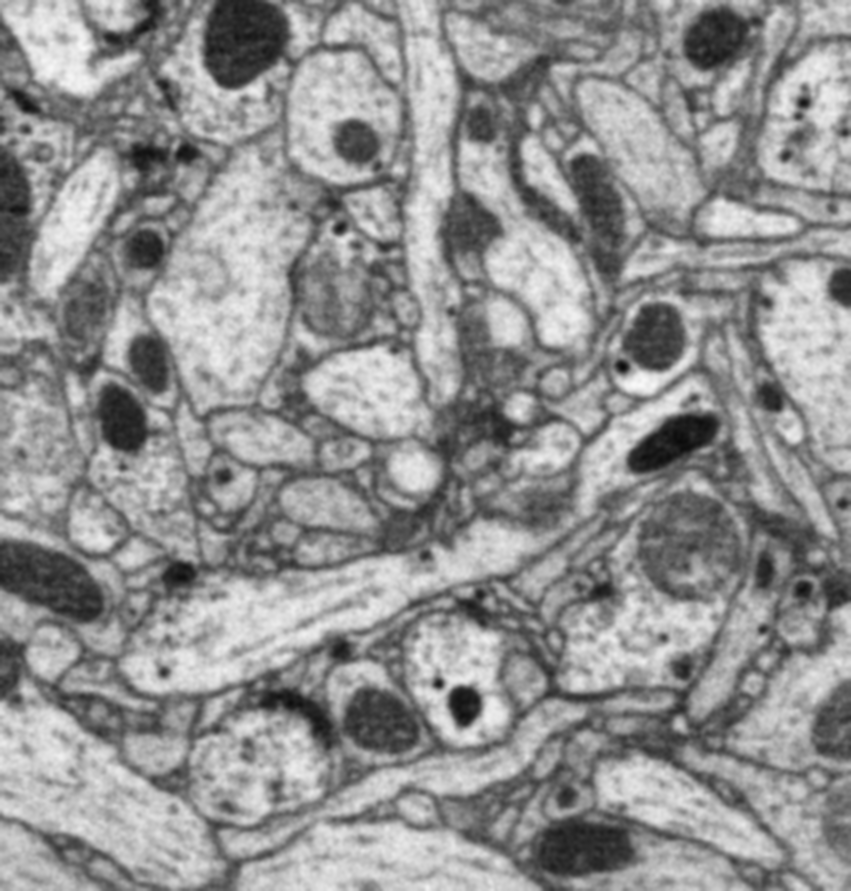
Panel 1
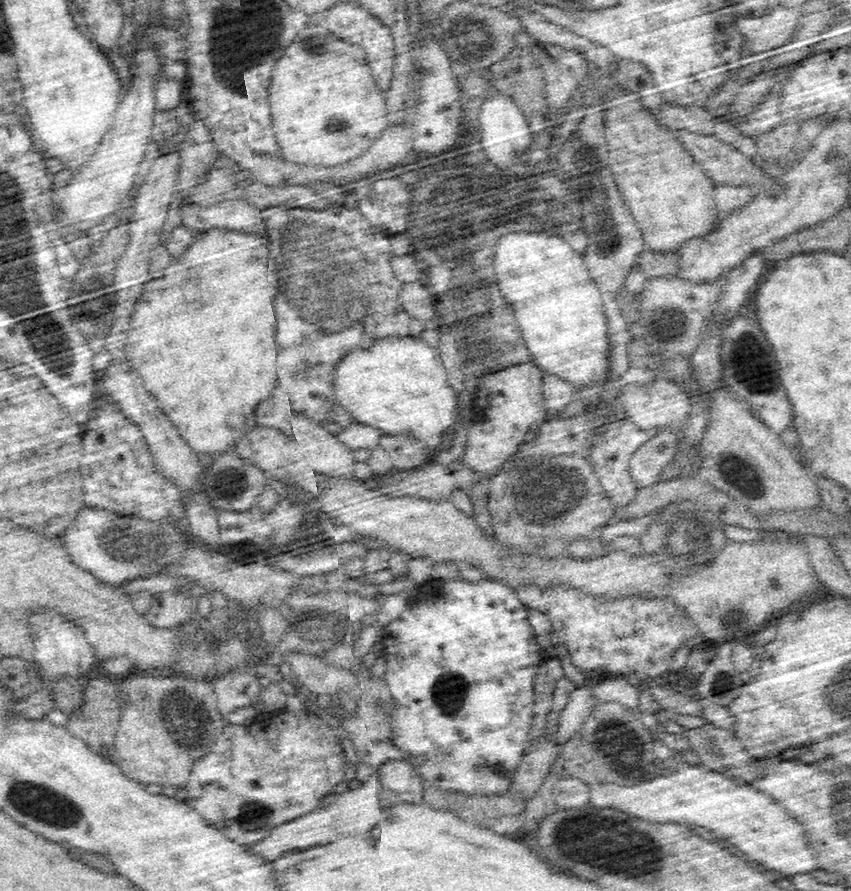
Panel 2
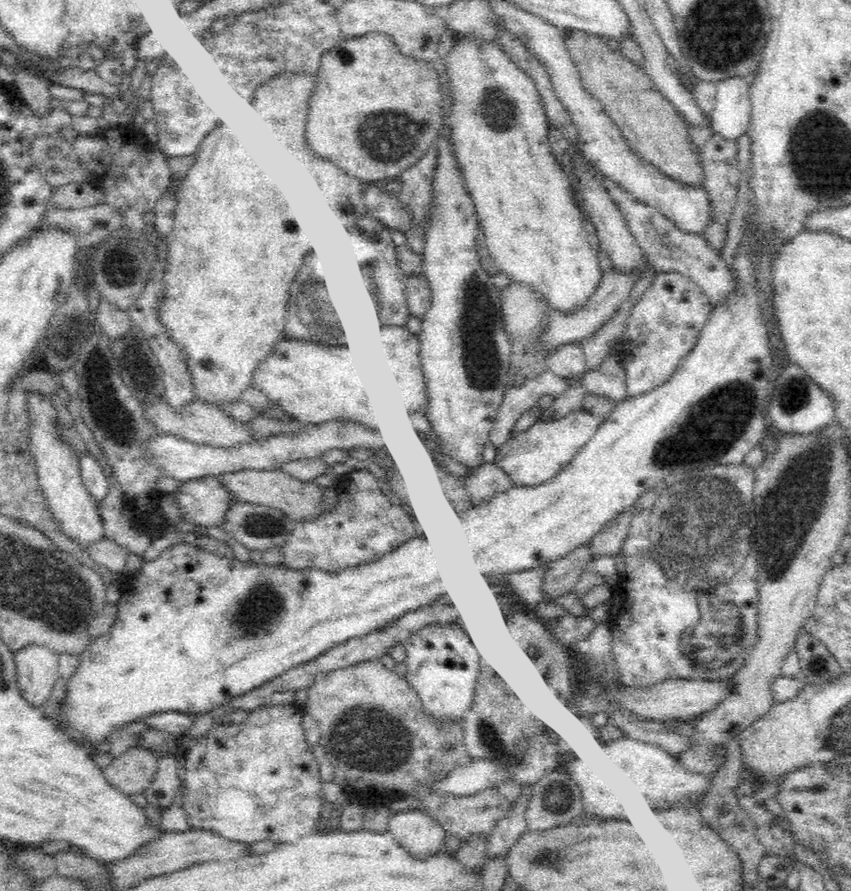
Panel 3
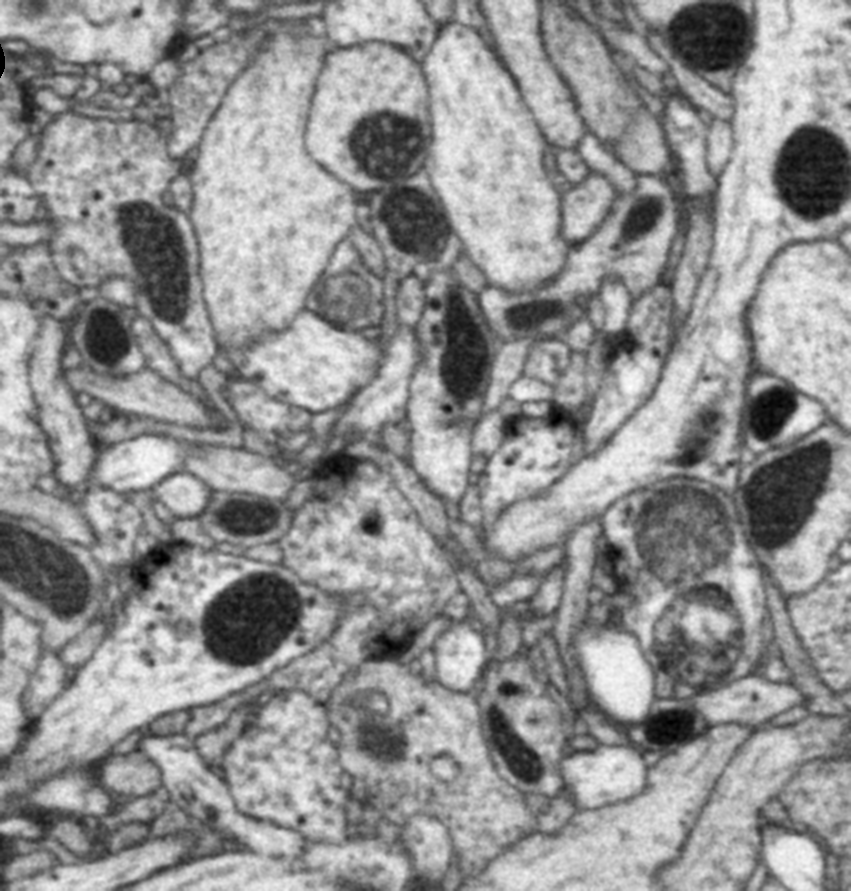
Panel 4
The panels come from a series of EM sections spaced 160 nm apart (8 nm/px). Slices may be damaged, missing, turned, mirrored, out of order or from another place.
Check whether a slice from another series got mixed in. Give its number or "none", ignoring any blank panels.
none

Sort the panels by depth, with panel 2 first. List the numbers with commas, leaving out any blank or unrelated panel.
2, 1, 3, 4

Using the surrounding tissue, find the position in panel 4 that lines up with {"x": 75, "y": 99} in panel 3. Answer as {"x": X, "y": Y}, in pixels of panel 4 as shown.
{"x": 87, "y": 92}

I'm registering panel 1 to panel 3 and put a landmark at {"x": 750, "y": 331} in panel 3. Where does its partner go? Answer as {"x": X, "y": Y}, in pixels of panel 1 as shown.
{"x": 727, "y": 344}

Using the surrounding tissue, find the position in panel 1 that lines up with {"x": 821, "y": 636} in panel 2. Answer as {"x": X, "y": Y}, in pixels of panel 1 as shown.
{"x": 823, "y": 649}

